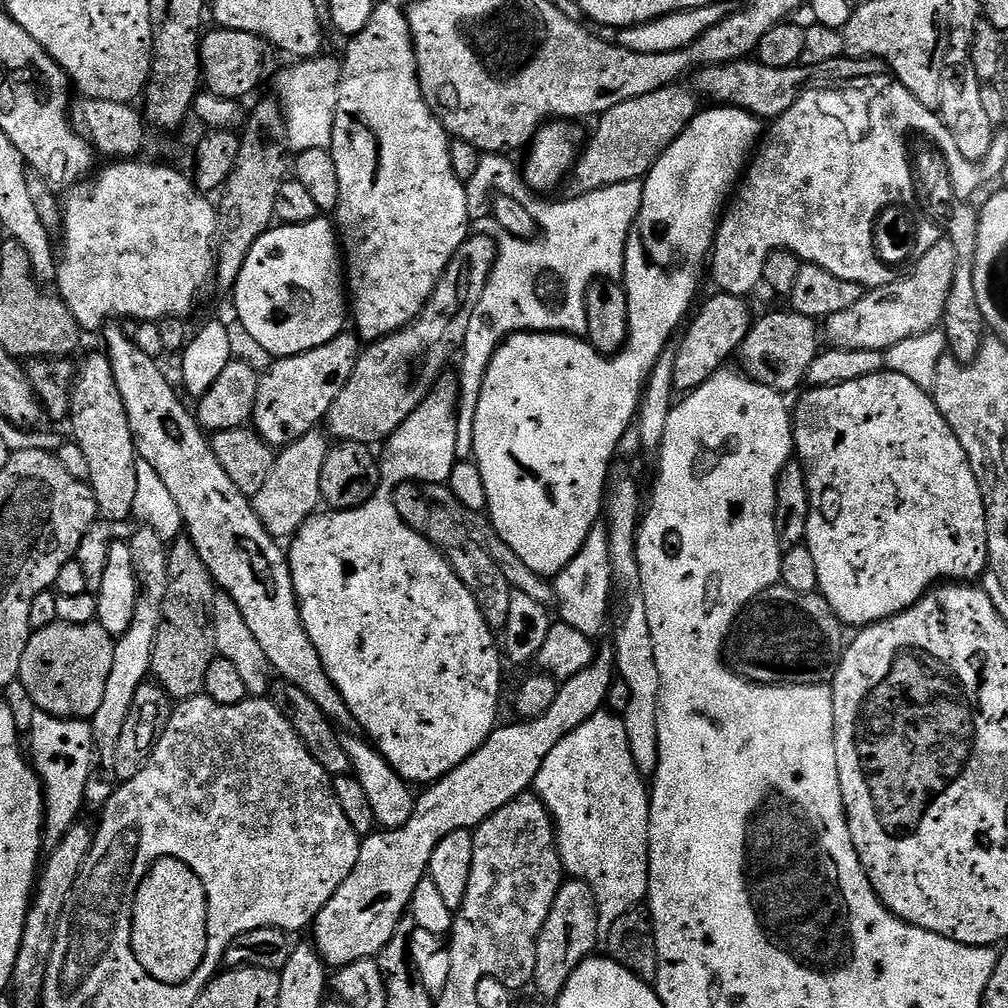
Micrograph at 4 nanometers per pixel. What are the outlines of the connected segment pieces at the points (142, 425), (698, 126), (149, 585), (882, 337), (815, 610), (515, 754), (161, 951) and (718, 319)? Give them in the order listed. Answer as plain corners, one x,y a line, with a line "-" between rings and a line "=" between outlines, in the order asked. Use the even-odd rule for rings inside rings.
111,327
103,329
104,344
108,347
104,348
110,366
113,368
118,393
125,406
126,418
129,419
136,456
154,466
154,470
162,478
163,485
170,490
171,497
178,502
188,539
192,541
202,562
208,567
208,572
215,580
217,589
237,604
242,618
246,620
246,625
254,634
255,641
262,646
263,653
269,659
271,671
279,679
289,680
291,684
298,686
298,690
302,690
306,698
313,700
318,710
326,713
334,725
341,729
348,728
344,730
355,729
356,720
350,714
342,694
338,694
338,690
330,682
322,666
322,658
318,658
318,650
314,650
314,642
310,642
310,634
306,634
306,626
302,626
300,604
296,601
296,591
285,549
262,526
258,514
252,509
251,499
244,496
242,490
234,486
234,482
230,482
230,474
222,470
209,437
197,424
196,417
190,408
180,401
181,393
179,391
176,393
172,389
172,384
164,377
163,370
156,365
159,363
150,354
142,354
142,350
138,350
135,339
129,333
127,336
122,329
=
708,106
705,112
704,109
697,111
694,119
686,126
684,133
678,136
676,141
660,155
658,162
654,162
654,166
644,177
640,217
634,222
626,242
626,262
624,263
624,279
622,281
624,291
628,293
628,326
629,329
634,330
636,348
628,346
617,352
615,356
607,357
592,347
587,339
578,336
566,336
562,332
515,332
507,340
503,340
498,346
498,350
492,355
492,361
482,382
482,398
478,398
478,414
474,414
472,455
474,463
480,468
482,483
486,490
486,498
488,499
487,518
492,521
492,526
501,536
502,542
506,542
507,546
514,550
518,558
523,560
534,574
545,578
556,577
574,558
574,554
578,554
578,550
582,550
582,542
586,542
590,530
601,519
606,508
606,489
610,484
608,467
611,466
612,459
618,456
618,449
626,430
633,427
634,421
637,419
640,411
642,389
647,385
648,376
654,370
658,358
664,353
664,349
669,347
671,340
668,339
676,331
678,331
677,333
681,331
682,325
689,319
690,313
697,303
696,291
700,288
700,275
703,272
705,275
706,261
712,251
722,209
725,207
726,198
733,195
734,189
739,185
754,153
757,151
758,141
762,136
762,128
760,132
760,127
762,127
760,117
751,116
746,110
727,106
=
145,526
133,538
129,539
132,554
132,568
137,581
138,594
134,617
122,637
116,640
114,661
110,670
109,681
98,712
90,720
92,726
92,746
94,749
94,767
86,782
85,805
103,809
118,787
114,770
114,754
118,746
118,738
122,738
122,726
126,726
126,718
130,718
130,706
134,702
134,694
138,694
138,686
147,681
152,669
153,642
161,624
161,610
168,589
168,553
167,545
152,528
=
942,238
919,257
913,276
901,275
892,284
865,291
854,306
829,316
822,324
822,336
833,348
846,350
878,350
885,353
898,342
926,334
931,328
941,327
946,298
954,282
956,255
954,242
=
807,546
787,549
781,555
780,584
783,586
767,588
737,616
728,639
724,641
725,661
737,676
743,676
753,684
828,684
844,657
846,628
834,614
826,598
816,593
818,570
=
601,647
596,653
595,660
582,674
571,676
560,684
558,698
540,716
535,716
533,720
527,722
515,722
505,726
497,726
486,738
486,742
466,762
454,766
447,776
441,780
434,780
415,797
415,808
412,817
405,825
398,829
377,830
371,836
363,837
358,854
358,862
354,862
354,870
334,890
330,902
322,906
322,910
316,915
315,920
310,925
311,943
314,945
316,953
324,961
329,969
345,968
359,960
370,960
379,957
380,952
394,938
394,930
398,922
409,911
409,904
412,902
412,895
418,889
418,884
426,877
428,863
442,838
446,834
454,834
461,830
475,830
479,824
486,822
490,814
502,810
502,806
509,804
511,800
521,799
524,792
533,787
536,783
538,770
542,770
542,762
546,762
546,754
566,738
582,722
586,722
598,711
605,707
605,700
608,691
614,683
614,665
616,654
611,647
=
166,856
148,869
132,903
131,950
139,966
163,985
189,980
206,950
208,903
201,879
180,859
=
715,294
691,317
684,338
676,348
674,364
674,386
677,393
687,394
702,386
716,372
725,367
728,356
735,357
740,351
746,334
754,323
754,315
748,309
749,301
738,296
-
697,315
697,316
696,316
-
696,316
696,317
695,317
-
692,324
692,325
691,325

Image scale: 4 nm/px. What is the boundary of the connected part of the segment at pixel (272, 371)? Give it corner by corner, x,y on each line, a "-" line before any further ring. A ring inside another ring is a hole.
345,330
328,344
318,346
308,353
273,359
260,377
251,427
276,450
313,431
319,425
316,423
319,420
321,423
327,417
334,398
342,394
342,386
350,382
350,374
354,374
354,366
361,351
360,337
355,331

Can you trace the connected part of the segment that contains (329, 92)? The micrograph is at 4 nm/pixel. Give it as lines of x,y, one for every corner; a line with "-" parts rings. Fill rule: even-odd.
321,54
303,62
292,62
289,68
277,74
274,96
280,101
280,111
284,113
284,129
288,135
287,147
293,153
319,148
331,149
341,67
339,59
331,60
327,54

